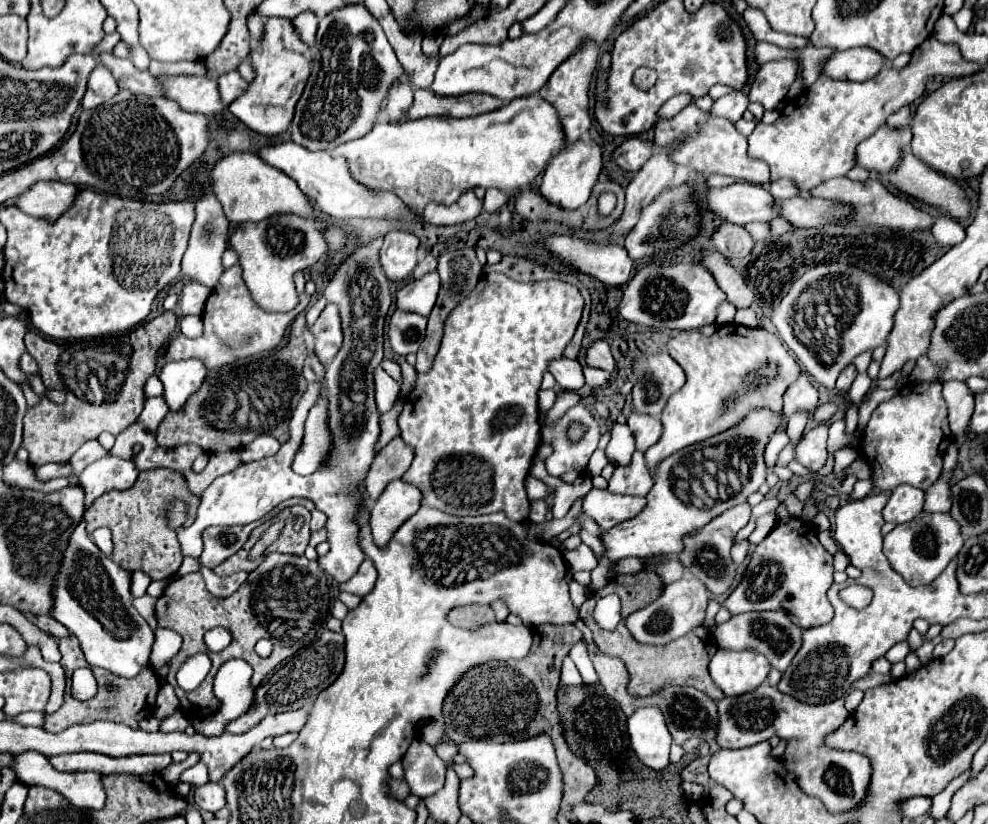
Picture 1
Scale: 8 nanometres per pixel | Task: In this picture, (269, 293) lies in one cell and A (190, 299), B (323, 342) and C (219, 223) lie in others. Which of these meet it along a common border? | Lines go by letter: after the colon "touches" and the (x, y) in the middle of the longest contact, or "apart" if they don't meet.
A: apart
B: apart
C: touches (229, 236)

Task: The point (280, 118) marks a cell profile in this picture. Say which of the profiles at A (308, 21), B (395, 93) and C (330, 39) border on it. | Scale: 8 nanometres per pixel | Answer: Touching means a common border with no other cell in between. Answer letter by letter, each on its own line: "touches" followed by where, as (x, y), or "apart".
A: touches (300, 36)
B: apart
C: touches (303, 89)

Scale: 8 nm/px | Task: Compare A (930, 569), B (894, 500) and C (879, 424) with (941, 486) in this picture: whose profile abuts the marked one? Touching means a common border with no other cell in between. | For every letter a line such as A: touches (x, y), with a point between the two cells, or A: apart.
A: touches (935, 512)
B: touches (924, 500)
C: touches (932, 484)

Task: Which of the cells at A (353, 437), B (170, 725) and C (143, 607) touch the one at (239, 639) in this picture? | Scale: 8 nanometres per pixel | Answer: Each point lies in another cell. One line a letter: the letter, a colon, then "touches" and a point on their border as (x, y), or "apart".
A: touches (322, 571)
B: touches (186, 716)
C: touches (154, 613)

